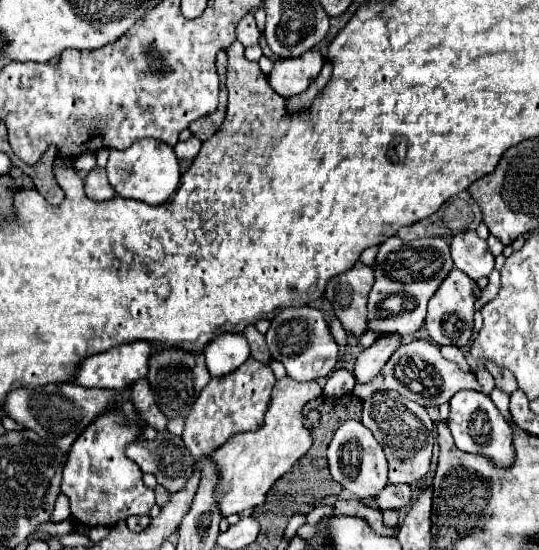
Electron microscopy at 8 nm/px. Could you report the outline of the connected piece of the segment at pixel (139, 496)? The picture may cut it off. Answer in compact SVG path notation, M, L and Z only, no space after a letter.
M109 412L99 416L71 446L63 466L61 492L69 498L71 516L83 526L115 526L133 514L149 514L155 504L155 492L141 480L143 472L125 456L125 448L139 440L139 426L127 424L121 414Z

